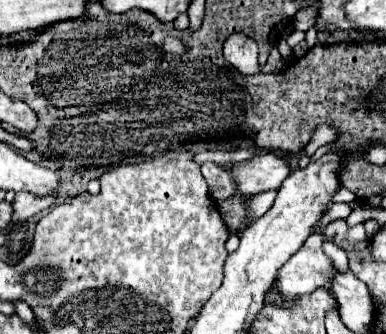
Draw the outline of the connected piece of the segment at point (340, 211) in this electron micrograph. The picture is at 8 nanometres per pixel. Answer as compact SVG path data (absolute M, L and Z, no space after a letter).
M334 203L327 211L327 214L323 216L321 222L313 228L313 233L321 233L330 222L337 219L346 219L350 213L351 208L347 203Z

